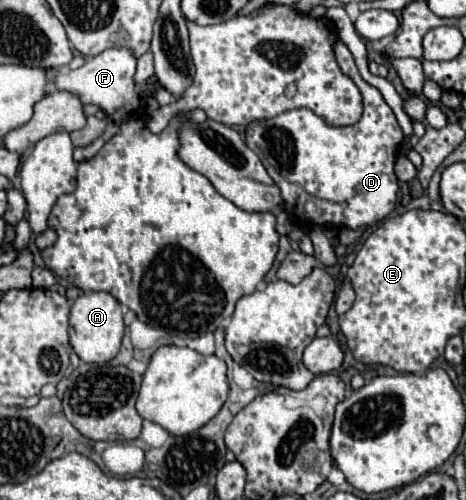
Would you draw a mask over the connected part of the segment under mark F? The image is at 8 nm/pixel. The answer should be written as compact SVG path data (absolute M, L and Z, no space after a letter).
M125 47L123 49L105 49L105 53L91 57L81 69L55 75L53 83L61 91L79 95L83 103L99 105L107 115L119 107L125 107L127 111L137 111L141 107L141 99L137 99L137 95L131 93L131 87L135 85L135 81L133 81L135 69L137 69L137 57L133 55L131 49L125 49Z

